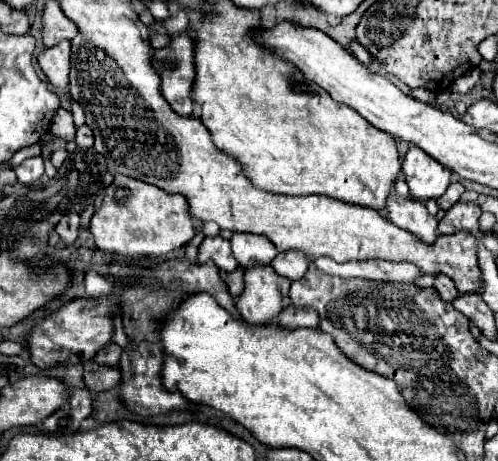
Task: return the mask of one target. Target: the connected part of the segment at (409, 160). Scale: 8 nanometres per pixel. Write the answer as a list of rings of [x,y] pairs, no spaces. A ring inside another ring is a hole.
[[[411,147],[403,159],[403,173],[413,199],[439,199],[449,183],[453,171],[431,159],[423,149]]]

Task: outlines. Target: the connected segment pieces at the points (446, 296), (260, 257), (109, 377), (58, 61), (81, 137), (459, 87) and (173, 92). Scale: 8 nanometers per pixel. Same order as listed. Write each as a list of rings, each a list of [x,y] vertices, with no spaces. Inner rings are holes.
[[[439,275],[439,279],[435,281],[435,285],[433,285],[435,289],[437,289],[437,293],[441,295],[441,299],[443,301],[453,301],[455,297],[459,297],[461,293],[457,291],[457,287],[455,287],[455,283],[451,281],[451,279],[447,279],[447,275]]]
[[[233,233],[231,249],[239,265],[245,269],[255,267],[255,265],[271,265],[271,261],[277,255],[275,245],[269,239],[263,239],[263,235]]]
[[[87,361],[83,381],[89,391],[97,391],[97,393],[109,391],[121,385],[121,369],[109,367],[109,365],[97,365],[95,361]]]
[[[67,39],[55,47],[45,49],[39,55],[39,65],[43,73],[47,75],[49,83],[57,89],[65,89],[69,85],[69,55],[71,55],[71,43]]]
[[[81,125],[77,129],[77,137],[75,137],[79,147],[93,147],[93,131],[87,125]]]
[[[475,67],[471,73],[459,77],[459,79],[451,85],[451,91],[453,91],[453,93],[459,93],[459,95],[467,95],[467,93],[477,85],[479,79],[481,79],[481,69]]]
[[[187,35],[171,37],[165,49],[153,51],[153,63],[159,67],[163,97],[179,115],[193,113],[195,87],[195,39]]]

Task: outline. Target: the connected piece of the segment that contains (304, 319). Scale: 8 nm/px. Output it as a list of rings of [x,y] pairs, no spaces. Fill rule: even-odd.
[[[287,307],[283,315],[279,317],[279,327],[283,329],[299,329],[299,327],[317,327],[319,315],[313,309],[297,309],[297,307]]]

